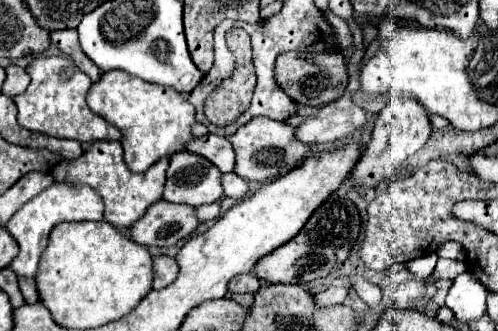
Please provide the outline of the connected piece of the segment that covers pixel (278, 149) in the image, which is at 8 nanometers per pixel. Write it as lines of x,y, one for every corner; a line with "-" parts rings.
264,116
252,118
244,126
240,126
234,134
226,136
226,140
230,140
236,152
234,172
244,180
254,180
254,182
266,182
280,174
286,174
288,170
296,168
296,164
300,164
304,158
310,156
310,146
304,146
302,142
294,140
292,126
284,122
268,120

